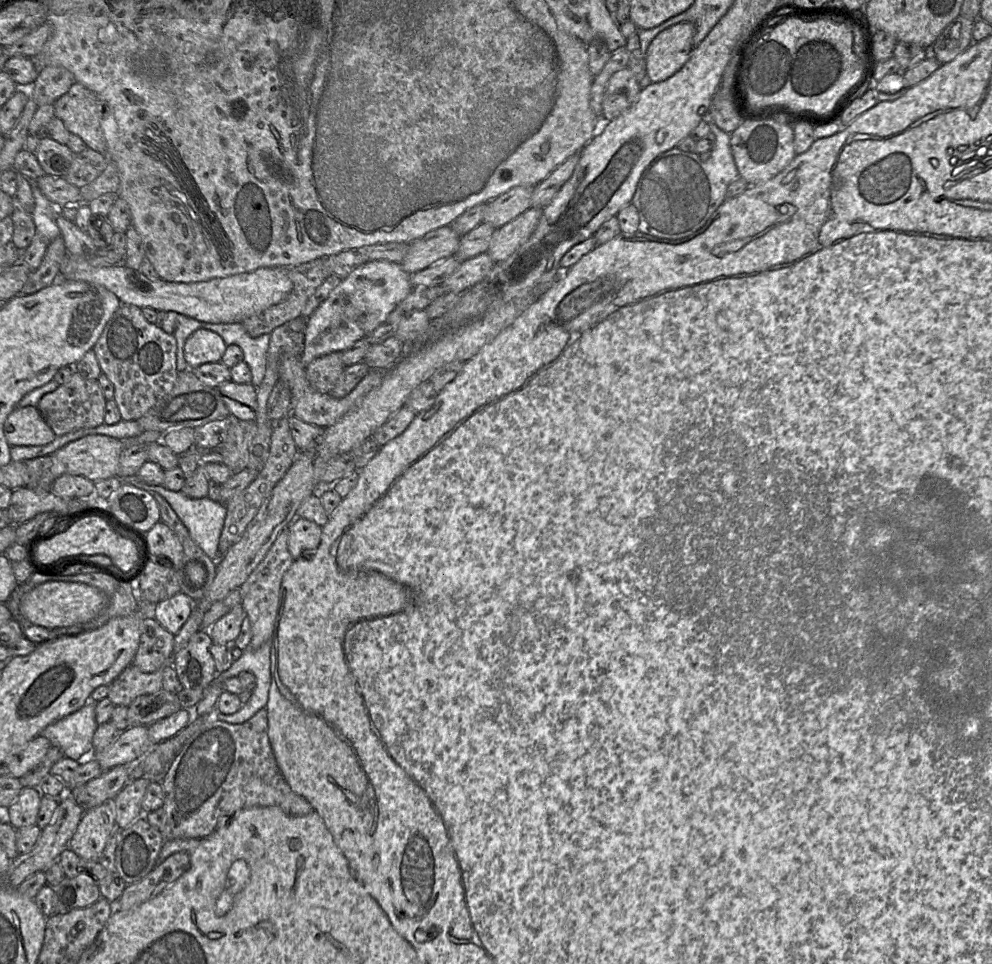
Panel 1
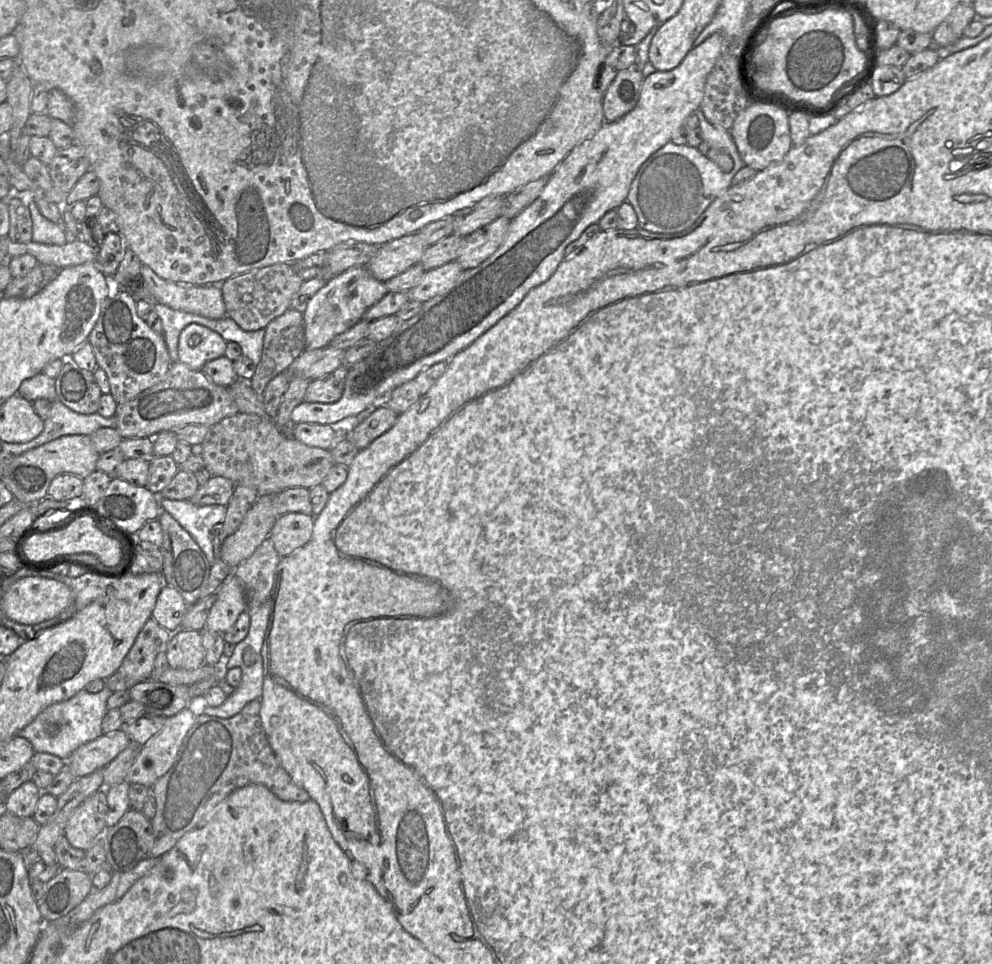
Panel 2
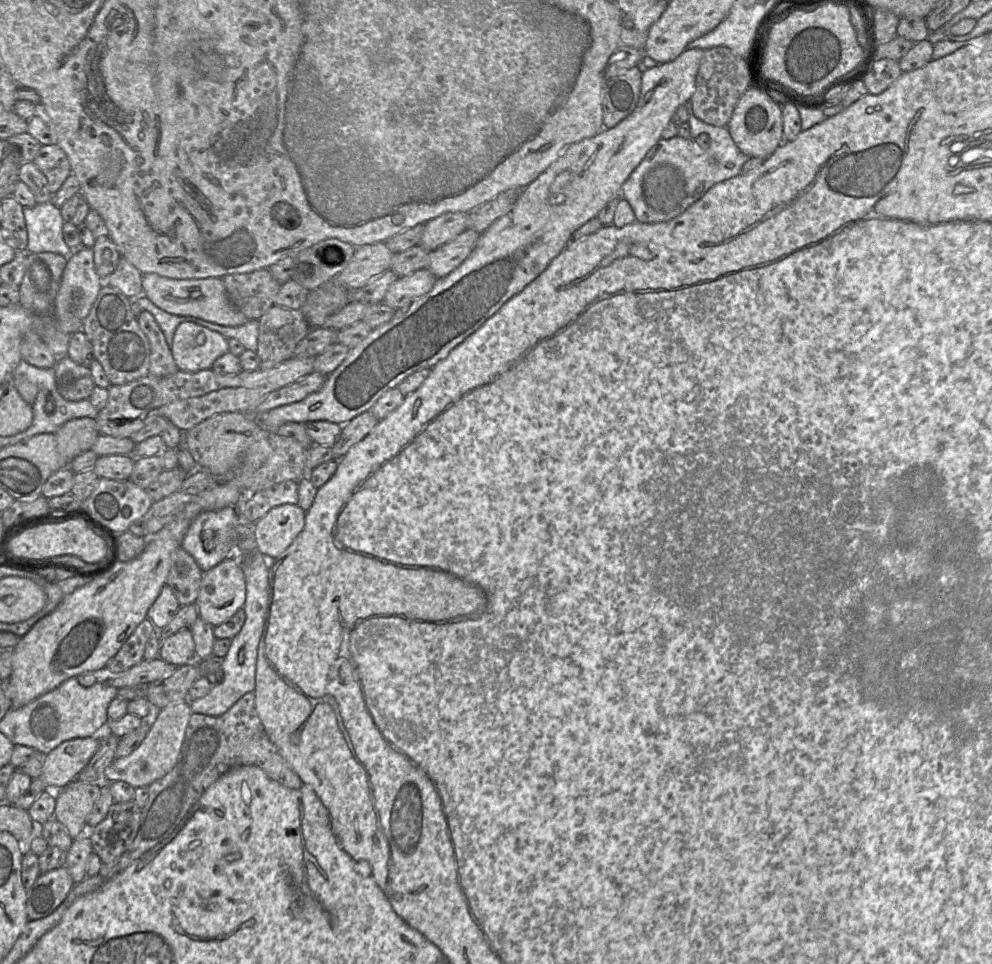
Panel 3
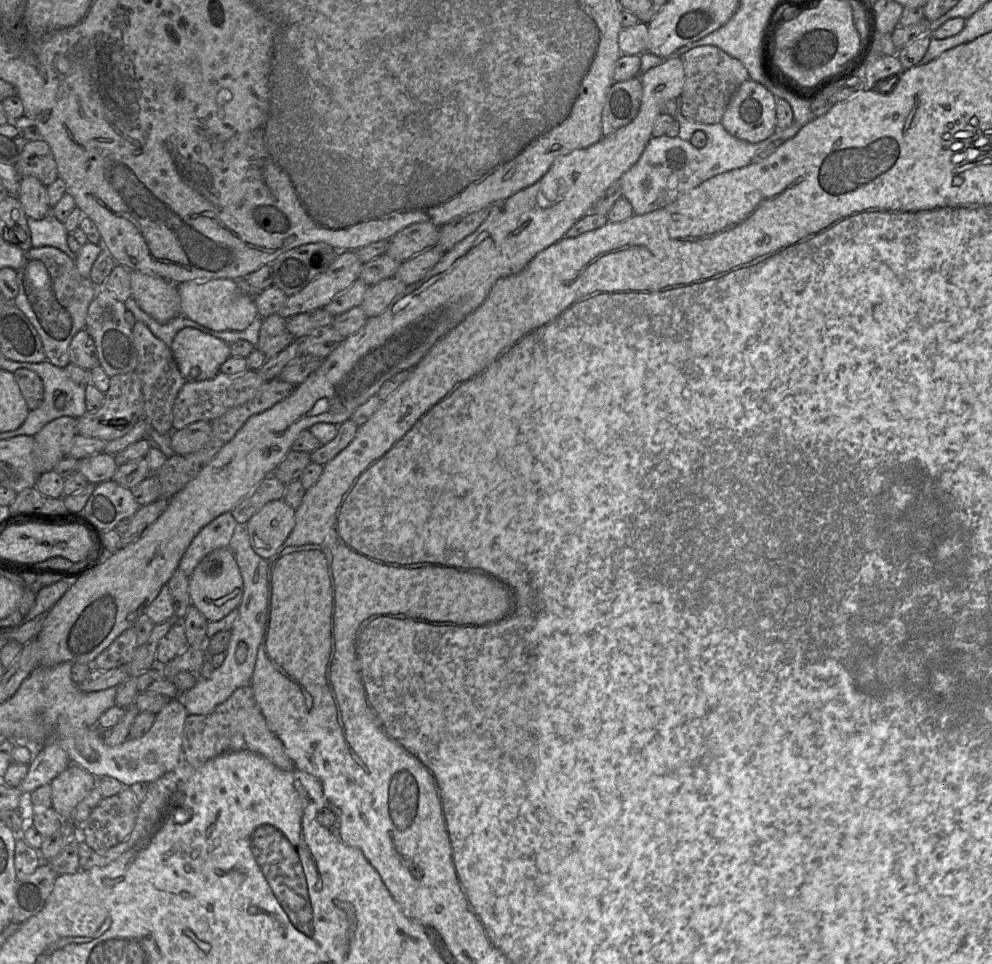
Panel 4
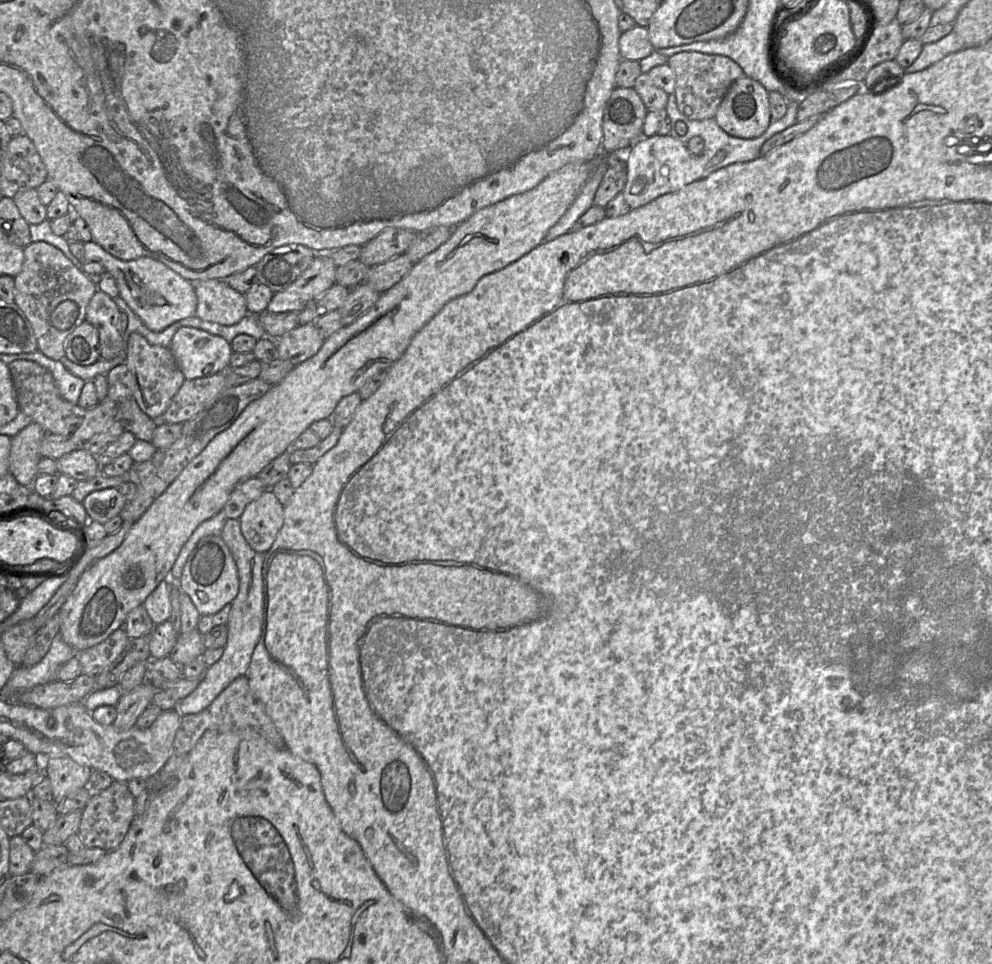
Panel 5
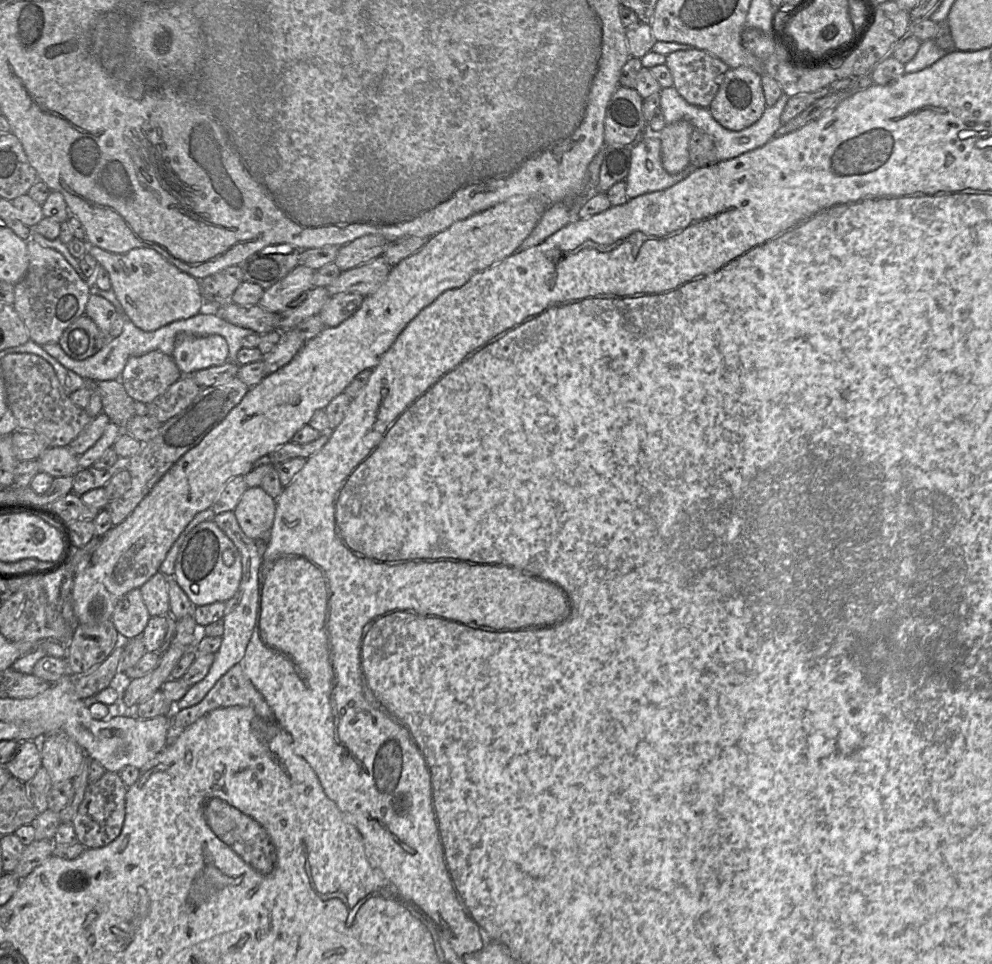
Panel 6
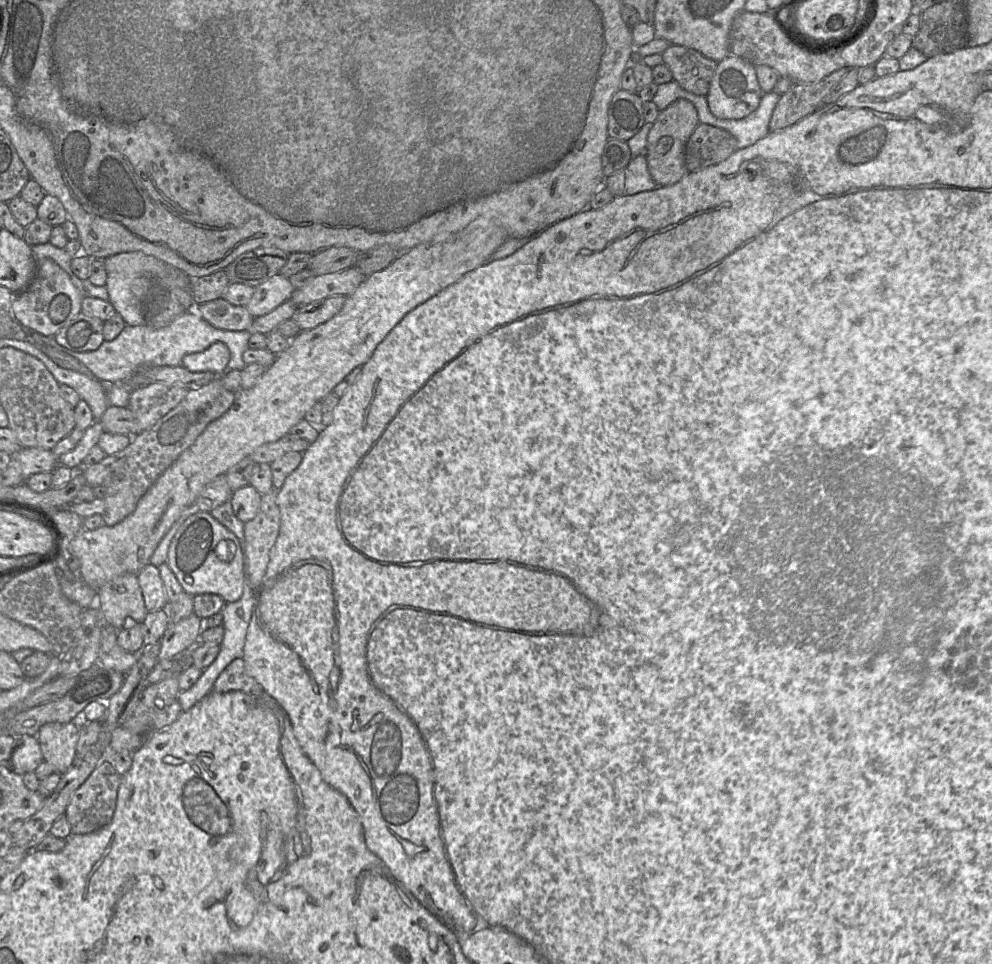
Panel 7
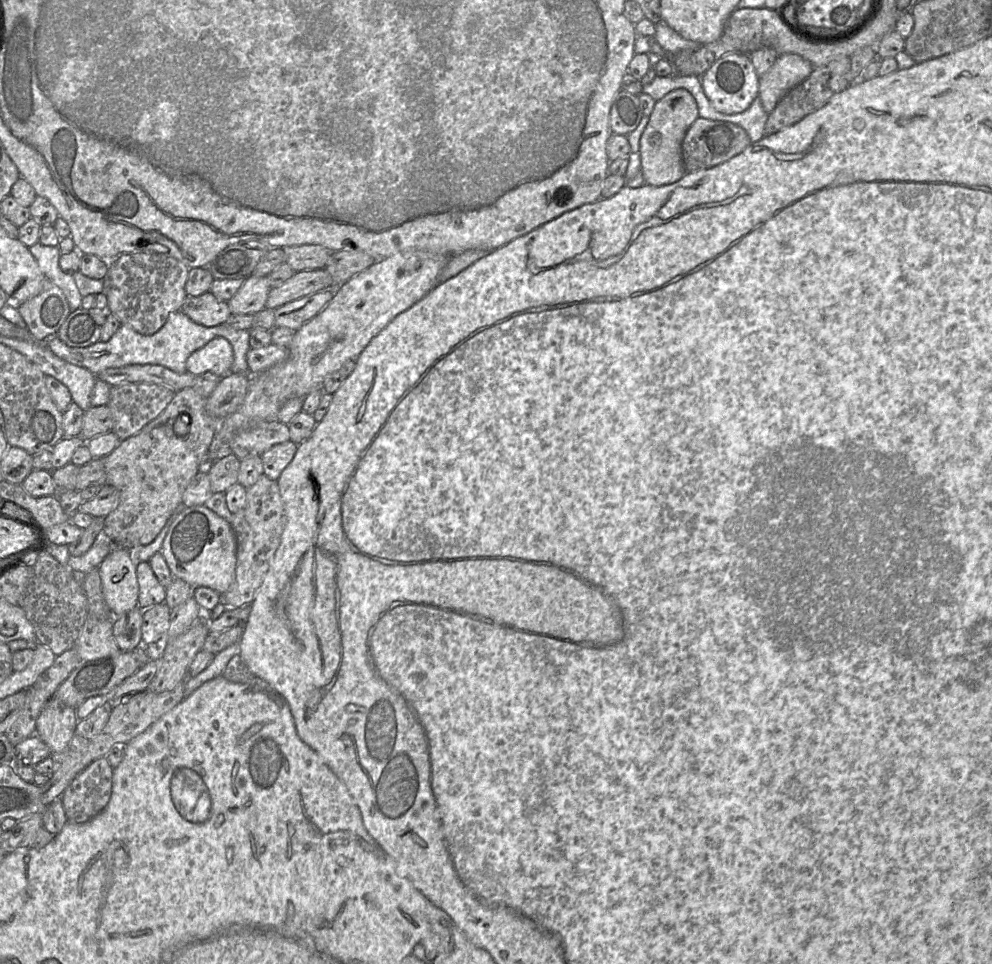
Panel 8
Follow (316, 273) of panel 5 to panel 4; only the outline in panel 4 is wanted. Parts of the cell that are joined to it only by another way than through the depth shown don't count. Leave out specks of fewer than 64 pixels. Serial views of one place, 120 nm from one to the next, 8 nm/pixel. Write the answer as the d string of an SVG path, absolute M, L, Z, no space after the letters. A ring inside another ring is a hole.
M353 250L338 251L326 271L310 281L298 293L288 296L277 312L285 319L290 316L325 307L336 295L360 279L363 262Z

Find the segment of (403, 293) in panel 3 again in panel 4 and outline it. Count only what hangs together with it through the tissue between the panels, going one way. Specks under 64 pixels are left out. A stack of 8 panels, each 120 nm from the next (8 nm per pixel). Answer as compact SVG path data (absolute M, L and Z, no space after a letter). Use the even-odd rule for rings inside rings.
M395 277L382 280L368 287L361 307L368 317L376 316L386 310L401 294L407 285Z

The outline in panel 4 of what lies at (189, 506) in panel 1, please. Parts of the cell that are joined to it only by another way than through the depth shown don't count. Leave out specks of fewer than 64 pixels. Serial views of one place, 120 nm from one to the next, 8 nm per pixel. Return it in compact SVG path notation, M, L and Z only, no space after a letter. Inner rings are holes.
M225 512L205 525L184 552L178 568L190 576L207 553L219 548L229 548L236 524L233 515Z

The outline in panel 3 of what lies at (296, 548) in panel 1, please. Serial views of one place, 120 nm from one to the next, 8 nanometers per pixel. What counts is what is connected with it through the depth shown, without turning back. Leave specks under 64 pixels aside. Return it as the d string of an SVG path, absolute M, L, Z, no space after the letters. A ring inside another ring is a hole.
M293 504L270 509L252 526L259 551L267 559L279 557L303 530L305 514L298 505Z

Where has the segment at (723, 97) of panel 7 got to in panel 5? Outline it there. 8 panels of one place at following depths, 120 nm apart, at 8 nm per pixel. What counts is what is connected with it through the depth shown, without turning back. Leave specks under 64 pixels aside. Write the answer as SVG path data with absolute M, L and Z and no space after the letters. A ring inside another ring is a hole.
M744 75L730 86L714 119L730 136L757 138L771 124L768 93L759 82Z

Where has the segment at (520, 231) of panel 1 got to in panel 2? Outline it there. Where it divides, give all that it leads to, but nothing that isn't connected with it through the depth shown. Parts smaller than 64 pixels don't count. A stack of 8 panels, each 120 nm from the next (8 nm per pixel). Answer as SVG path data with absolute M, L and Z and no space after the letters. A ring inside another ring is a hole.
M500 216L464 237L455 261L461 265L463 270L480 265L499 248L510 221L507 217Z

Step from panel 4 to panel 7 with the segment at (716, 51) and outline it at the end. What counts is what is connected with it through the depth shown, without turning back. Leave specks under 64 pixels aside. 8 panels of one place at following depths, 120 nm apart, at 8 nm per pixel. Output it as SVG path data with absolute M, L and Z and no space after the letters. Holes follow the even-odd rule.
M670 45L661 55L673 80L684 90L698 96L708 94L718 62L697 50L679 45Z

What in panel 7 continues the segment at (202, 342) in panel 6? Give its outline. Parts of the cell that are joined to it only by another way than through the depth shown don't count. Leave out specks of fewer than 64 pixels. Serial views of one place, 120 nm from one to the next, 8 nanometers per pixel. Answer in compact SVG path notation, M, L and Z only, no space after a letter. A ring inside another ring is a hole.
M217 341L202 352L185 355L181 366L192 372L209 371L218 376L225 372L229 360L230 350L228 346Z

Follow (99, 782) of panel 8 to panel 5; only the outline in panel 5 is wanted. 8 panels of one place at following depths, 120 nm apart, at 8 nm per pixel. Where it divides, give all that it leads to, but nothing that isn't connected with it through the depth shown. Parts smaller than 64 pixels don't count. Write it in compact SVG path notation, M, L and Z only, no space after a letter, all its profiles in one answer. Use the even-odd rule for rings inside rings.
M114 780L102 791L93 791L83 810L78 835L86 847L98 847L110 852L116 849L125 838L135 814L136 798L127 782Z

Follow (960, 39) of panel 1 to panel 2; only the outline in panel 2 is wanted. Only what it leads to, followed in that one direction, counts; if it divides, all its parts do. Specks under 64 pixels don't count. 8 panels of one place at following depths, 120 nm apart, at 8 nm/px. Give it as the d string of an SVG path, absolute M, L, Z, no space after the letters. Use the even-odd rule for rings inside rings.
M960 2L932 33L933 44L937 48L948 46L963 36L965 28L974 20L973 5Z

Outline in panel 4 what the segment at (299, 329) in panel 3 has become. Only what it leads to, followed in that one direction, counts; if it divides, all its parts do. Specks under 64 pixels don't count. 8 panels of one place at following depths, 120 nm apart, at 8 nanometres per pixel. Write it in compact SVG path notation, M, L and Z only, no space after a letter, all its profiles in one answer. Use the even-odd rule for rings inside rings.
M278 313L263 318L255 349L261 351L266 358L271 358L294 341L294 336L288 331L287 319Z

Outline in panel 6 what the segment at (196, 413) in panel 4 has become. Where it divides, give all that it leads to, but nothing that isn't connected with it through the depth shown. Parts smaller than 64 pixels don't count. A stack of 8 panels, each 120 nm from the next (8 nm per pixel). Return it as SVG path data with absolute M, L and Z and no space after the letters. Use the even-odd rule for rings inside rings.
M181 376L162 395L147 404L147 415L161 424L186 408L201 391L191 376Z

